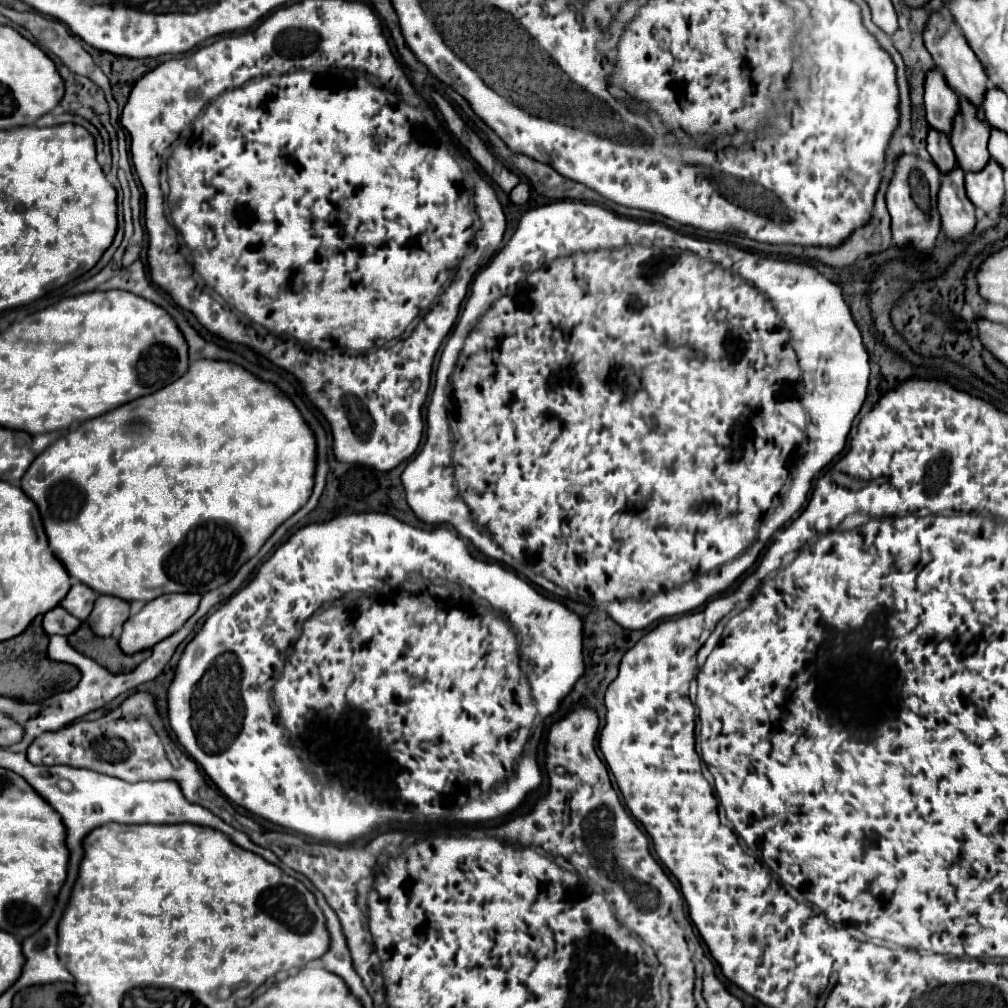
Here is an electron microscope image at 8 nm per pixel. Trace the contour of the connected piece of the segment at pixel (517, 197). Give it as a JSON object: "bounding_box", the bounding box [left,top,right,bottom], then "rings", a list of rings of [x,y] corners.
{"bounding_box":[509,182,529,206],"rings":[[[525,182],[517,184],[517,186],[511,190],[509,198],[511,198],[511,202],[513,202],[513,204],[523,206],[523,204],[529,200],[529,184],[525,184]]]}

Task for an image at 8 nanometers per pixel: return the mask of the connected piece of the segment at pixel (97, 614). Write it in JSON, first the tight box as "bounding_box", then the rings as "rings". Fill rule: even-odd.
{"bounding_box":[87,594,129,636],"rings":[[[101,594],[95,600],[95,608],[87,622],[91,624],[97,636],[113,636],[119,626],[129,618],[129,602],[117,596]]]}

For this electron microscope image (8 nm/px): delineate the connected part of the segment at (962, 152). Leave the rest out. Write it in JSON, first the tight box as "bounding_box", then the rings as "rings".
{"bounding_box":[951,100,991,172],"rings":[[[961,100],[961,114],[955,118],[951,130],[951,146],[957,156],[957,166],[963,172],[979,172],[991,158],[987,152],[991,126],[975,112],[967,100]]]}

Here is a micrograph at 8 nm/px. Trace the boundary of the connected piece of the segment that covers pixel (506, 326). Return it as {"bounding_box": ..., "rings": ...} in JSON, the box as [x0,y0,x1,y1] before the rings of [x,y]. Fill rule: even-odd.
{"bounding_box":[401,200,869,630],"rings":[[[559,200],[559,202],[553,202],[553,204],[547,204],[547,206],[539,206],[539,208],[535,208],[535,210],[529,210],[521,220],[519,220],[519,226],[517,226],[517,230],[515,230],[515,234],[513,234],[513,238],[499,250],[499,254],[495,254],[491,260],[489,260],[489,264],[485,266],[485,268],[481,268],[479,272],[477,272],[477,276],[473,278],[473,284],[471,284],[471,294],[469,294],[469,298],[467,298],[467,304],[465,304],[465,308],[463,308],[463,314],[461,314],[461,318],[459,318],[459,322],[455,324],[455,328],[453,328],[453,332],[451,332],[451,336],[449,336],[449,340],[447,340],[447,344],[445,344],[445,348],[443,348],[443,352],[441,352],[441,360],[439,360],[439,366],[437,366],[437,382],[435,382],[435,388],[433,388],[433,394],[431,394],[431,402],[429,402],[429,406],[427,406],[427,440],[425,440],[425,444],[423,444],[423,448],[415,454],[415,458],[405,466],[405,470],[403,470],[403,474],[401,474],[401,482],[403,482],[403,488],[405,488],[405,492],[407,492],[407,504],[411,506],[411,510],[415,512],[415,516],[421,520],[421,522],[425,522],[425,524],[453,524],[455,528],[457,528],[457,532],[463,536],[463,538],[469,538],[485,556],[489,556],[491,560],[497,560],[497,562],[501,562],[501,564],[507,564],[507,566],[511,566],[513,570],[517,570],[519,574],[525,574],[531,582],[535,582],[537,586],[541,586],[543,590],[547,590],[547,592],[551,592],[551,594],[557,594],[559,596],[559,590],[561,590],[561,596],[567,596],[567,594],[573,594],[573,596],[577,596],[579,600],[583,600],[583,602],[587,602],[587,604],[591,604],[591,606],[597,606],[597,608],[601,608],[601,610],[605,610],[619,626],[623,626],[623,628],[627,628],[627,630],[643,630],[643,628],[647,628],[649,624],[653,624],[653,622],[659,622],[659,620],[665,620],[665,618],[673,618],[673,616],[681,616],[681,614],[685,614],[685,612],[691,612],[691,610],[695,610],[695,608],[699,608],[703,602],[707,602],[713,594],[719,594],[719,592],[723,592],[723,590],[727,590],[745,570],[749,570],[755,562],[757,562],[757,558],[759,558],[759,554],[761,554],[761,550],[763,550],[763,546],[765,543],[770,541],[771,536],[773,536],[773,532],[777,530],[777,528],[781,528],[783,526],[783,522],[787,522],[799,508],[801,508],[801,504],[805,502],[805,498],[807,498],[807,492],[809,492],[809,486],[811,486],[811,480],[813,480],[813,476],[817,476],[823,468],[845,448],[845,442],[847,442],[847,436],[849,436],[849,430],[851,430],[851,424],[853,424],[853,420],[855,420],[855,416],[859,414],[859,410],[861,410],[861,406],[863,406],[863,402],[865,402],[865,396],[867,396],[867,380],[869,380],[869,362],[867,362],[867,350],[865,350],[865,346],[863,346],[863,338],[861,338],[861,330],[857,328],[857,324],[855,324],[855,320],[853,320],[853,316],[851,316],[851,310],[849,310],[849,306],[845,304],[845,300],[843,300],[843,294],[841,294],[841,288],[837,286],[837,284],[833,284],[833,282],[829,282],[823,274],[819,274],[815,268],[811,268],[809,264],[803,264],[803,262],[789,262],[789,260],[781,260],[781,258],[765,258],[765,256],[760,256],[760,254],[748,250],[739,249],[734,247],[730,244],[720,241],[719,242],[708,242],[703,239],[689,237],[686,234],[681,234],[681,232],[677,232],[664,224],[655,223],[655,222],[635,222],[635,220],[625,220],[625,218],[619,218],[619,216],[615,216],[613,212],[609,212],[609,210],[605,210],[605,208],[601,208],[601,206],[597,206],[597,204],[587,204],[587,202],[569,202],[569,200]],[[793,336],[793,340],[795,340],[795,350],[793,346],[789,343],[789,337]],[[515,372],[521,372],[521,376],[517,376]],[[451,378],[451,406],[449,406],[449,410],[447,410],[447,414],[445,414],[445,396],[447,396],[447,380]],[[807,434],[809,434],[809,450],[807,448],[797,448],[799,444],[803,444],[805,442],[805,438],[807,438]],[[795,468],[797,468],[797,472],[801,472],[803,474],[803,478],[801,478],[801,474],[799,474],[799,480],[795,480],[795,484],[793,484],[793,474],[795,474]],[[461,496],[463,496],[463,502],[469,506],[467,510],[461,510]]]}

